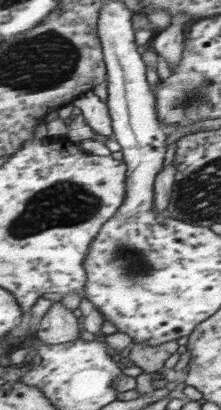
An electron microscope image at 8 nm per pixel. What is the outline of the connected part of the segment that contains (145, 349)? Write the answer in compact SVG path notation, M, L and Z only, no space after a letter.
M168 342L162 346L150 346L150 344L132 345L129 358L139 366L146 374L159 375L178 356L180 342Z

